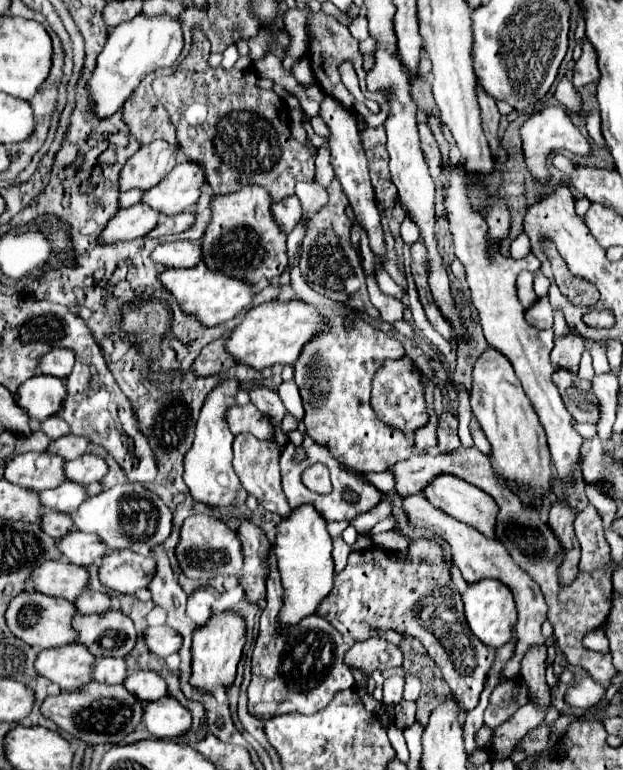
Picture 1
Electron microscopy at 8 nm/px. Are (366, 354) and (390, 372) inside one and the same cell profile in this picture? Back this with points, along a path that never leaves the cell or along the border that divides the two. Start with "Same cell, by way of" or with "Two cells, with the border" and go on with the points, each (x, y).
Two cells, with the border (405, 355), (399, 360), (386, 360), (382, 368), (377, 371), (372, 382), (372, 408), (376, 416), (382, 422), (385, 422), (386, 426), (390, 427)

